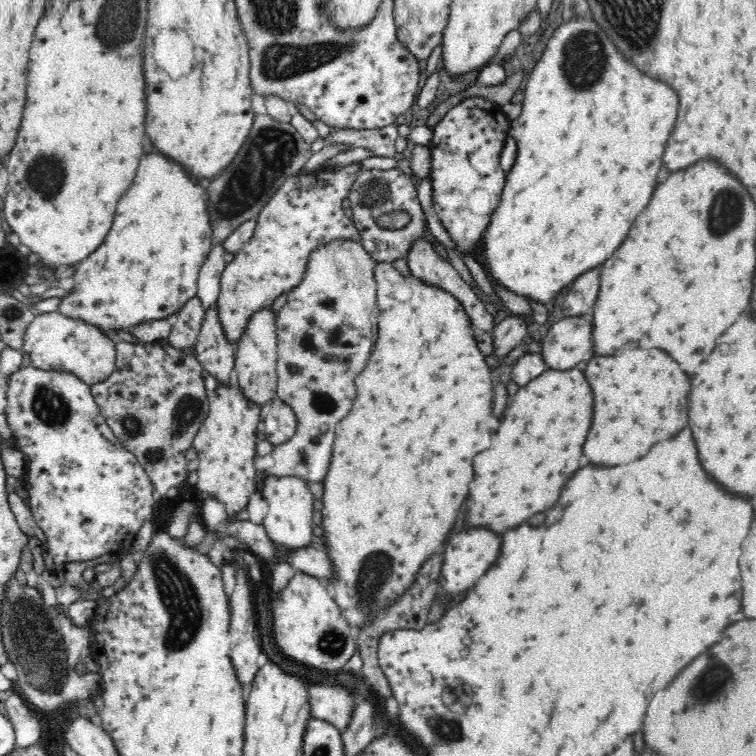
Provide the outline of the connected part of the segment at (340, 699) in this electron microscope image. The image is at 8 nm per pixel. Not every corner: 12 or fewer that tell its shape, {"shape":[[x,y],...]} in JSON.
{"shape":[[308,687],[311,716],[343,731],[356,698],[346,687]]}

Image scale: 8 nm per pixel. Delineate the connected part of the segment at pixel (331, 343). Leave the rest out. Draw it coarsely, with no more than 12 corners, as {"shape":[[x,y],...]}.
{"shape":[[312,250],[276,317],[297,416],[266,476],[323,482],[372,354],[378,262]]}

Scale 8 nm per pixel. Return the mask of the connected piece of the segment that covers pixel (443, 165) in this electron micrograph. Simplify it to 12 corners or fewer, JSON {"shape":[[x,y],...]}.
{"shape":[[468,97],[433,128],[434,210],[472,255],[500,204],[511,121]]}

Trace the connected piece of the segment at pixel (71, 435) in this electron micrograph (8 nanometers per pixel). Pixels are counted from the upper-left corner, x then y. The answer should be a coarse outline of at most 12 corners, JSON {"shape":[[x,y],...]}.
{"shape":[[26,363],[6,419],[45,574],[129,552],[152,481],[90,386]]}

